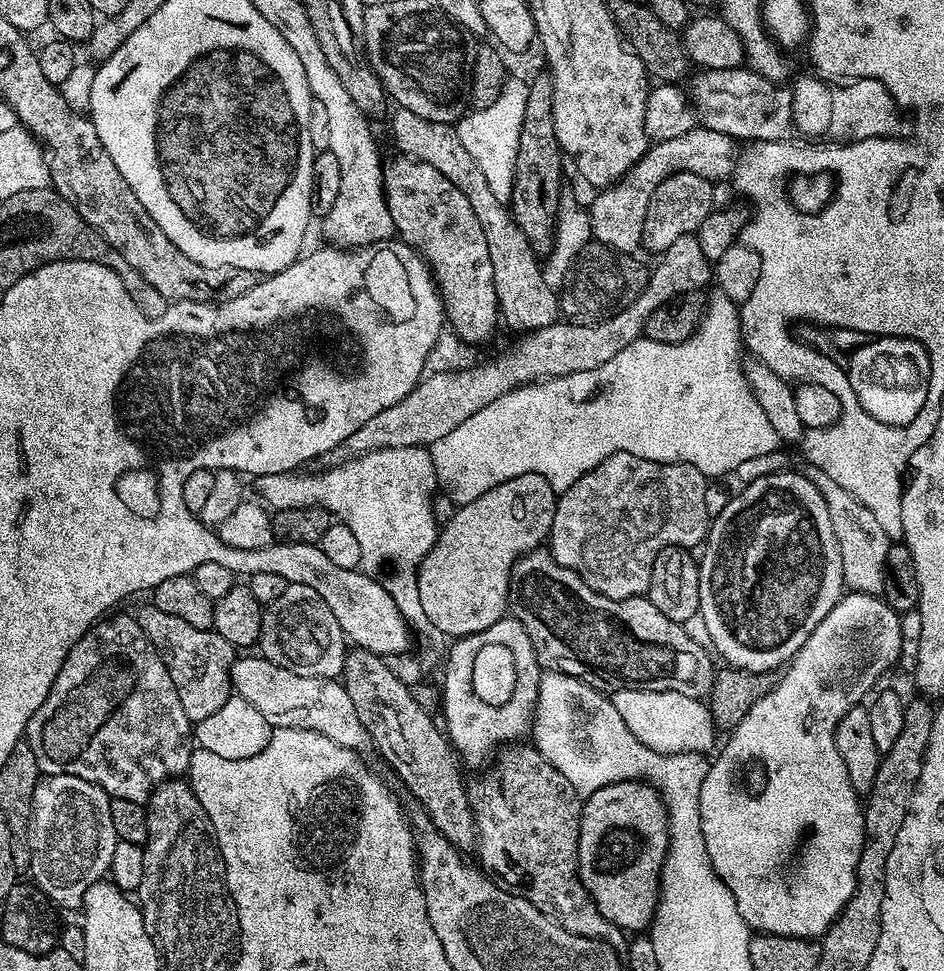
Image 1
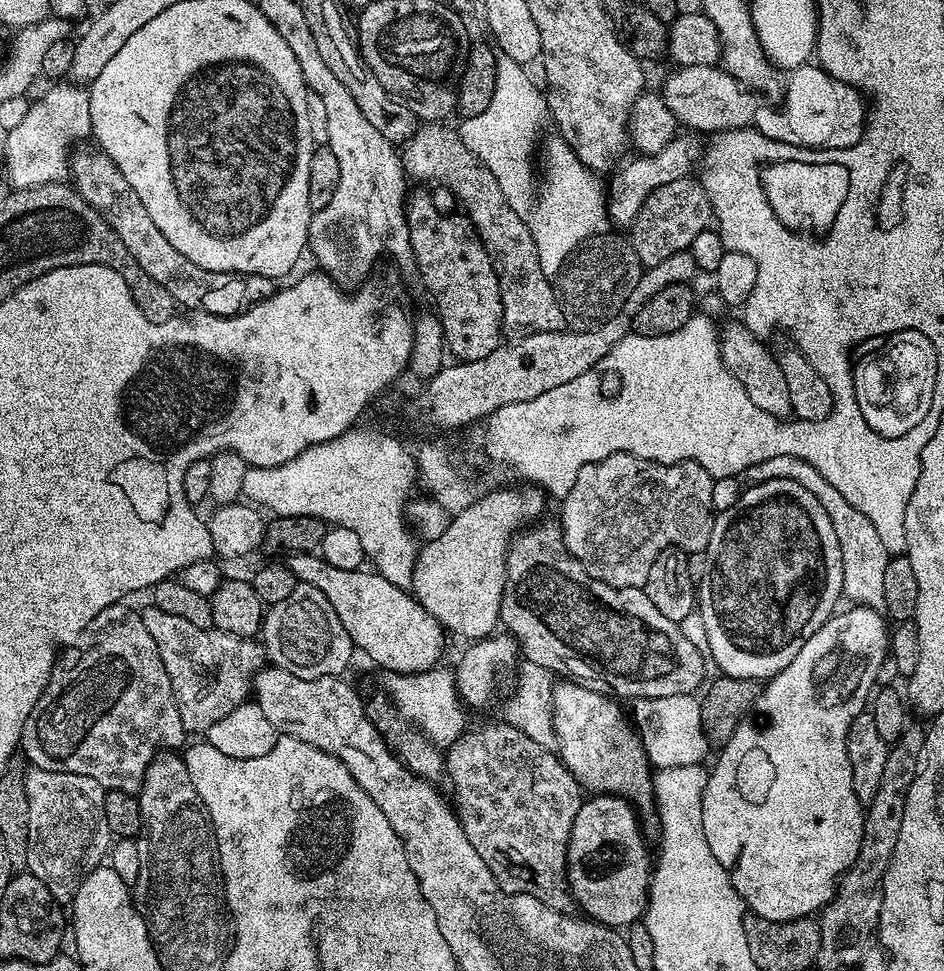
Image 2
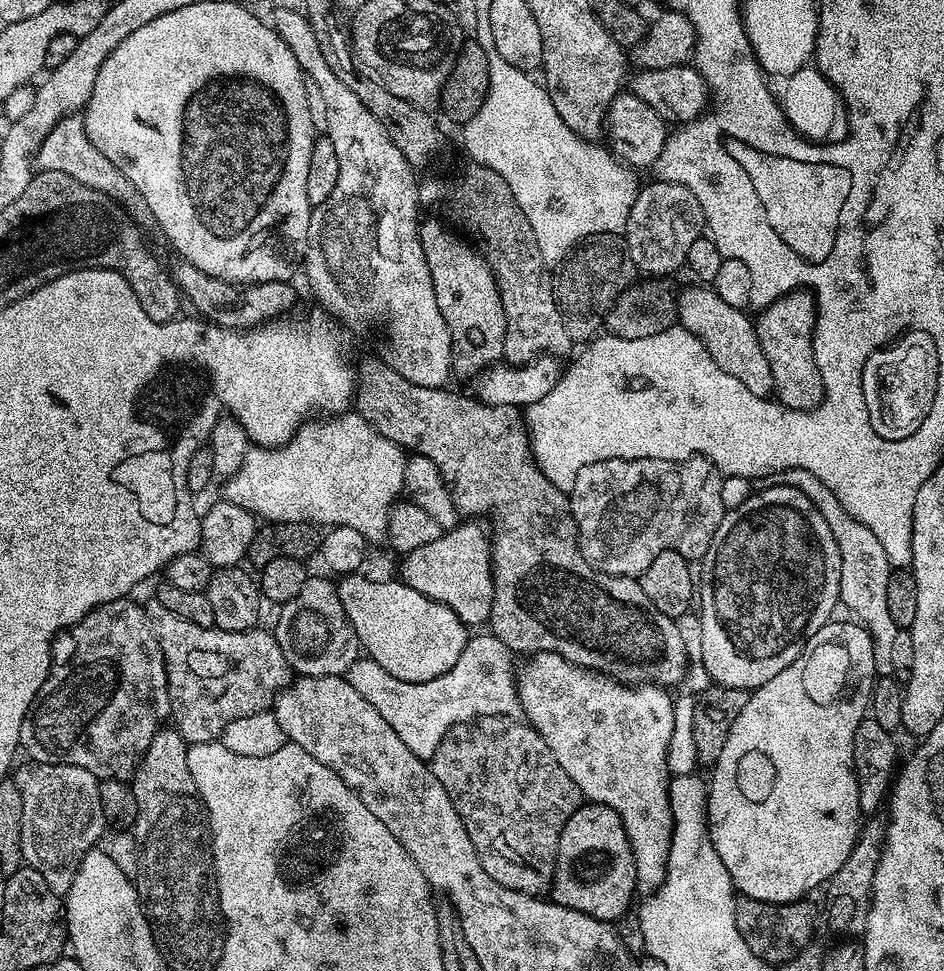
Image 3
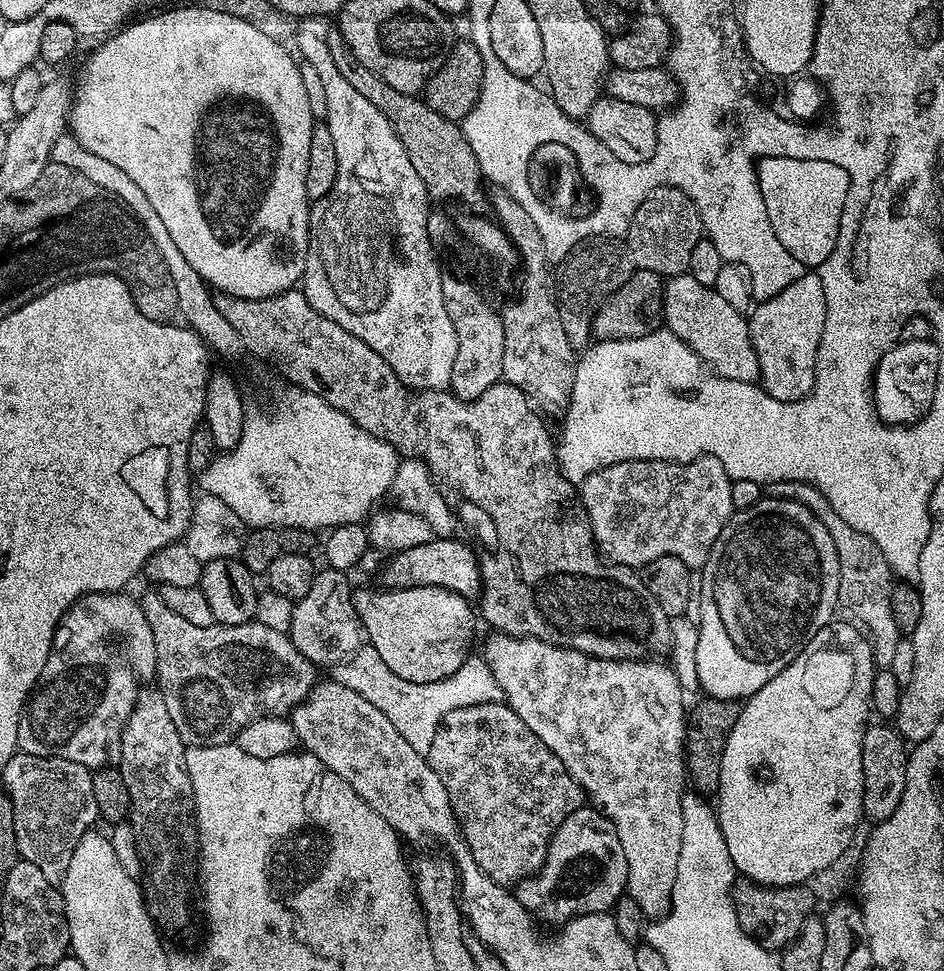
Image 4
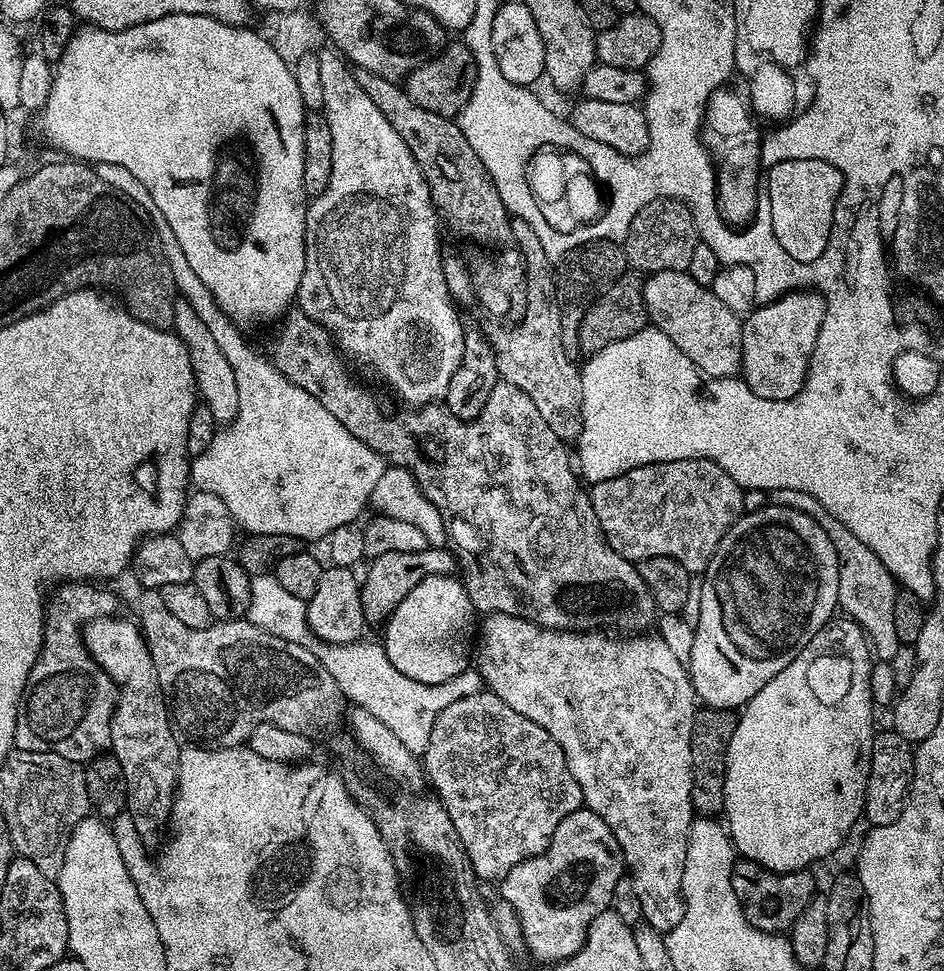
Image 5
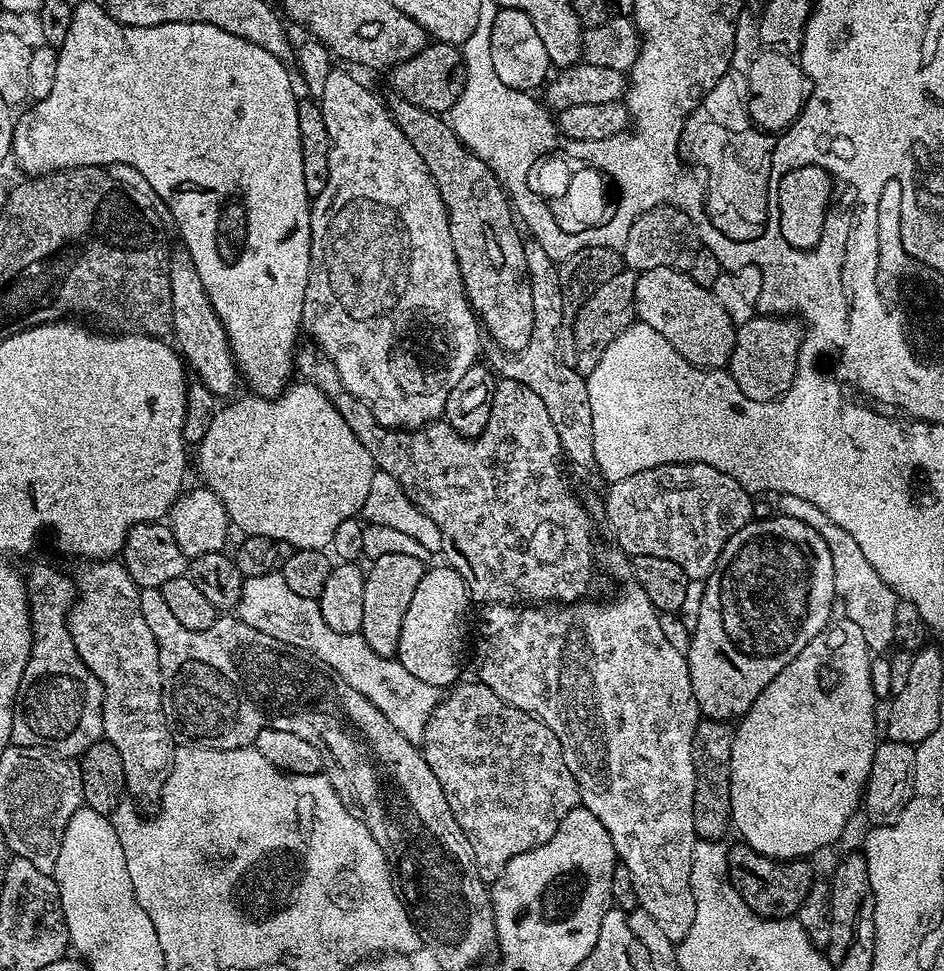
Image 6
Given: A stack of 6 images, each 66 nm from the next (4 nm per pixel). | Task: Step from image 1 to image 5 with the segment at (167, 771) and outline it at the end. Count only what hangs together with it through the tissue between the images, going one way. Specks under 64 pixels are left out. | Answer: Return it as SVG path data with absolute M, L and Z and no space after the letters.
M64 582L59 585L60 588L56 593L49 595L46 600L44 610L44 641L42 642L42 650L38 654L38 658L34 662L34 670L30 670L28 681L24 687L24 696L20 699L20 713L16 719L16 743L15 747L22 752L49 752L50 754L58 754L67 760L73 760L74 763L84 766L97 756L107 753L112 747L112 739L110 738L110 726L112 725L112 715L116 709L116 683L109 678L106 670L102 670L98 666L98 662L94 662L94 658L86 650L84 645L84 633L82 631L85 624L89 620L98 620L101 618L112 618L117 615L116 612L116 596L112 592L107 592L107 587L97 586L92 582Z

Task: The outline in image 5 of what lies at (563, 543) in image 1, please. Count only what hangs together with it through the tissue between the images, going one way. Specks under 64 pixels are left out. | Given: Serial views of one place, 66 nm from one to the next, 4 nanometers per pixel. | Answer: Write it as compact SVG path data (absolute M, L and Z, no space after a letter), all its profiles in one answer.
M671 460L657 464L643 464L637 468L631 468L629 472L618 474L614 478L606 478L602 482L591 485L590 488L594 514L598 514L600 528L604 531L604 540L615 552L620 552L622 558L633 562L639 562L646 558L658 558L659 556L674 558L693 574L703 573L714 554L714 550L718 550L718 542L722 542L722 538L728 533L730 526L734 526L734 522L744 515L744 494L745 489L740 488L738 482L734 482L734 478L730 478L730 474L726 474L726 470L722 470L722 466L718 466L712 460Z

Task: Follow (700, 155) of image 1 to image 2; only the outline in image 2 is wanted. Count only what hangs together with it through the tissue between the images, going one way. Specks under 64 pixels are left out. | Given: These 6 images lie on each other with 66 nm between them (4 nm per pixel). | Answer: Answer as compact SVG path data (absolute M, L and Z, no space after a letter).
M677 134L669 144L662 146L662 150L658 150L658 154L637 155L636 160L630 161L628 165L625 163L611 177L613 178L612 184L610 180L606 188L606 195L608 197L608 219L615 227L617 224L618 227L627 229L636 221L638 210L642 210L642 202L651 192L658 190L658 186L666 186L666 182L685 179L691 173L688 171L692 167L692 171L697 167L698 153L701 151L702 144L701 141L699 144L695 138L697 139L692 134Z

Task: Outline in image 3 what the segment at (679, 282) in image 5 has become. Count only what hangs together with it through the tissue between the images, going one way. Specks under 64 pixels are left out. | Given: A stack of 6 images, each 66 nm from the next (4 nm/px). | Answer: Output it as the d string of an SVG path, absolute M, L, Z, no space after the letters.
M696 286L679 293L676 298L676 319L679 327L690 330L690 334L700 337L702 346L718 362L730 378L738 378L755 396L771 397L774 392L774 374L770 374L770 362L766 362L766 354L762 354L762 342L758 342L758 334L753 317L742 308L735 308L722 302L715 290L708 286Z

